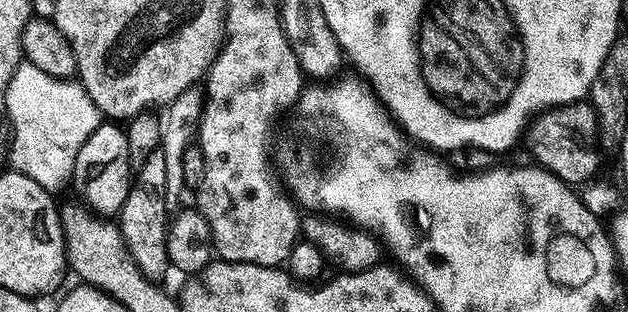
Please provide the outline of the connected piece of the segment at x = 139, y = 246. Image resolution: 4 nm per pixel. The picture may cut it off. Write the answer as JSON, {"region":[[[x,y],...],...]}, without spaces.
{"region":[[[158,149],[153,151],[143,161],[143,165],[136,168],[135,182],[130,186],[127,193],[127,201],[123,201],[119,212],[119,226],[121,236],[139,269],[148,279],[160,280],[160,275],[165,270],[170,270],[169,254],[165,248],[165,233],[167,230],[167,208],[165,206],[165,186],[167,185],[167,161],[163,161],[163,153]]]}

